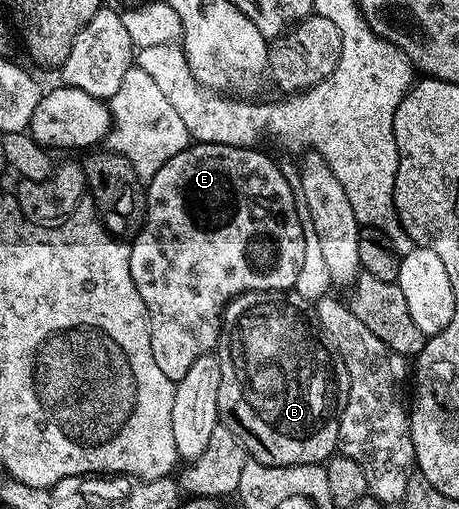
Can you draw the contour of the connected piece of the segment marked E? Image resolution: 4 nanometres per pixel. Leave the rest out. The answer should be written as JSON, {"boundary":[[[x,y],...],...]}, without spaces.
{"boundary":[[[191,143],[183,151],[179,151],[179,155],[175,155],[171,159],[167,159],[167,163],[163,163],[163,167],[152,173],[148,178],[147,188],[145,190],[145,224],[142,225],[141,230],[136,237],[132,238],[129,246],[129,266],[131,267],[131,279],[135,279],[135,287],[139,291],[139,295],[143,299],[143,303],[147,307],[147,315],[149,316],[149,330],[151,331],[151,355],[155,355],[155,364],[159,366],[159,371],[163,371],[163,375],[167,375],[167,379],[171,379],[174,383],[181,381],[183,375],[187,375],[187,371],[191,371],[191,367],[195,363],[195,359],[200,357],[208,357],[218,348],[219,340],[217,336],[222,336],[223,321],[221,325],[221,311],[225,304],[228,303],[232,297],[237,297],[240,293],[249,293],[254,289],[254,294],[260,295],[262,293],[272,293],[274,291],[289,291],[294,288],[296,279],[298,278],[299,269],[302,266],[304,255],[304,231],[300,223],[299,211],[296,210],[295,195],[292,194],[292,189],[288,185],[285,178],[282,166],[277,166],[271,158],[265,153],[260,153],[257,147],[246,147],[243,145],[220,145],[219,143]]]}

